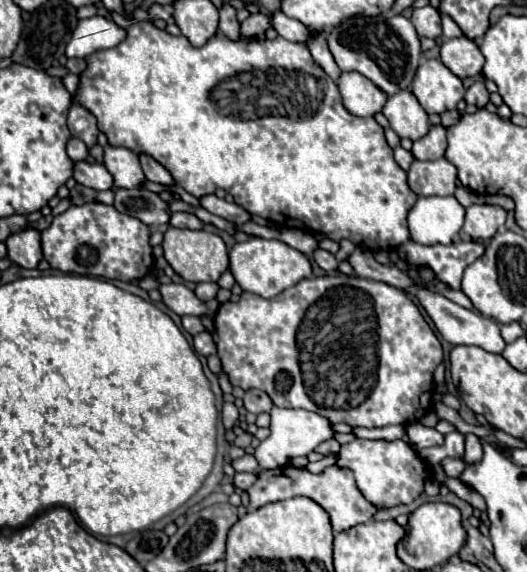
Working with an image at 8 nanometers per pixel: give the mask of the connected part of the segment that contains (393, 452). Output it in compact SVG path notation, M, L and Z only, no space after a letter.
M353 439L341 445L335 463L339 467L349 467L349 471L355 473L357 489L377 509L391 509L401 503L415 501L423 493L425 481L431 479L429 465L417 455L417 451L413 451L413 447L409 447L409 443L401 439L397 441Z

